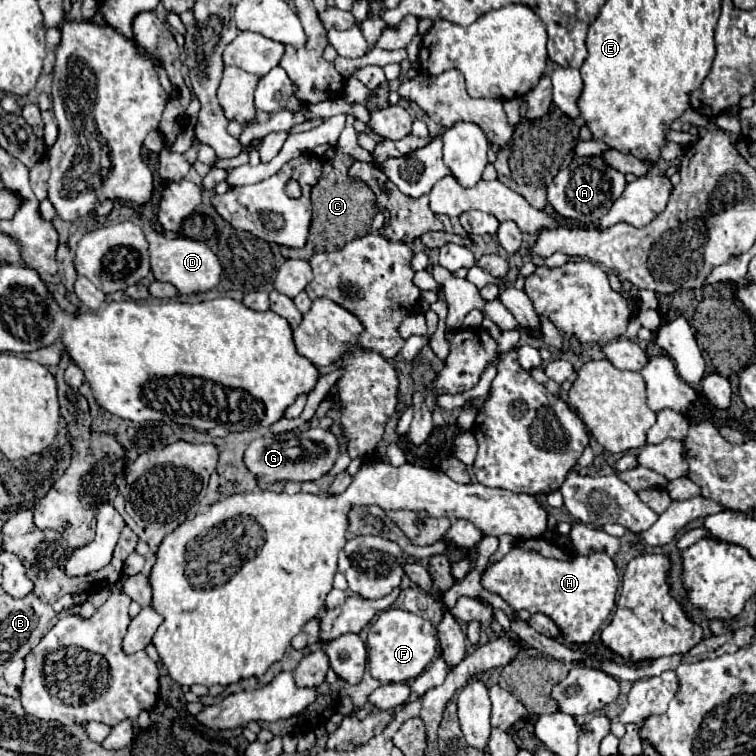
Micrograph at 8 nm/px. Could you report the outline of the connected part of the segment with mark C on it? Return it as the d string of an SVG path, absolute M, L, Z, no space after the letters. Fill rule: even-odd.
M336 148L334 158L328 158L322 162L322 176L320 182L312 188L312 226L310 236L304 248L290 250L284 248L286 258L304 258L308 260L316 252L332 252L344 246L346 242L352 242L354 238L366 236L372 232L372 220L378 212L386 212L376 204L376 194L358 178L352 178L348 174L348 168L356 162L354 156L344 154L340 148Z

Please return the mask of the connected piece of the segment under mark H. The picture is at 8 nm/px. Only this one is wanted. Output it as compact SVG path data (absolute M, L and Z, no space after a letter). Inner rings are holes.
M514 546L500 562L482 576L482 586L502 596L516 612L526 608L530 614L546 614L556 622L560 634L570 644L586 644L610 616L620 578L614 560L604 550L574 554L572 560L546 558L538 550Z

